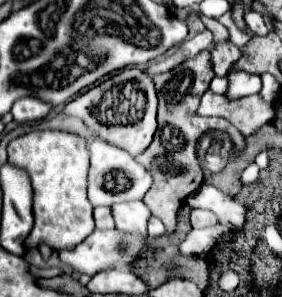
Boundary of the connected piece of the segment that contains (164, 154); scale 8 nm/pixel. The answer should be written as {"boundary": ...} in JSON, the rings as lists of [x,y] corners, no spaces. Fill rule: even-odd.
{"boundary":[[[209,50],[197,54],[195,58],[179,64],[177,68],[173,68],[165,74],[153,76],[153,84],[155,84],[157,96],[159,96],[159,114],[157,114],[159,128],[157,128],[155,138],[149,144],[149,148],[143,154],[139,154],[135,160],[139,164],[145,164],[145,168],[149,168],[151,176],[153,176],[153,186],[145,194],[143,202],[147,204],[147,208],[151,210],[153,216],[161,218],[161,222],[165,224],[167,230],[175,228],[177,210],[185,204],[187,196],[191,192],[195,192],[203,182],[203,170],[195,156],[195,146],[197,146],[199,138],[211,130],[223,130],[223,132],[229,132],[229,136],[235,144],[235,150],[241,150],[243,142],[245,142],[243,134],[239,134],[235,128],[221,128],[221,124],[215,124],[215,128],[211,128],[213,126],[211,118],[197,116],[199,100],[201,100],[203,92],[207,90],[213,76],[215,74],[213,74],[213,68],[209,62]]]}

